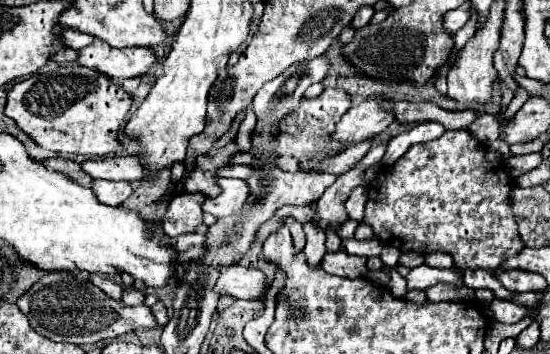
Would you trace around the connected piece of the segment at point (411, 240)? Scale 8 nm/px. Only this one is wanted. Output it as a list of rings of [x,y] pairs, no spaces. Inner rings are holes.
[[[449,130],[445,132],[441,138],[429,142],[429,144],[415,144],[407,150],[407,154],[403,154],[389,170],[387,174],[379,176],[379,182],[371,182],[369,184],[369,200],[367,200],[367,206],[365,206],[365,224],[369,224],[375,232],[375,236],[383,242],[383,244],[395,244],[399,246],[403,252],[407,250],[413,250],[413,252],[421,252],[421,254],[429,254],[433,250],[441,250],[441,252],[447,252],[453,256],[455,260],[455,268],[459,270],[477,270],[477,268],[483,268],[483,270],[489,270],[495,268],[495,264],[499,264],[499,260],[505,260],[507,256],[515,256],[515,252],[519,252],[519,248],[523,244],[519,244],[519,234],[517,234],[517,228],[515,228],[515,218],[511,216],[511,204],[509,204],[509,192],[513,188],[513,180],[511,176],[507,174],[503,162],[489,162],[485,158],[485,146],[479,144],[467,130]]]

